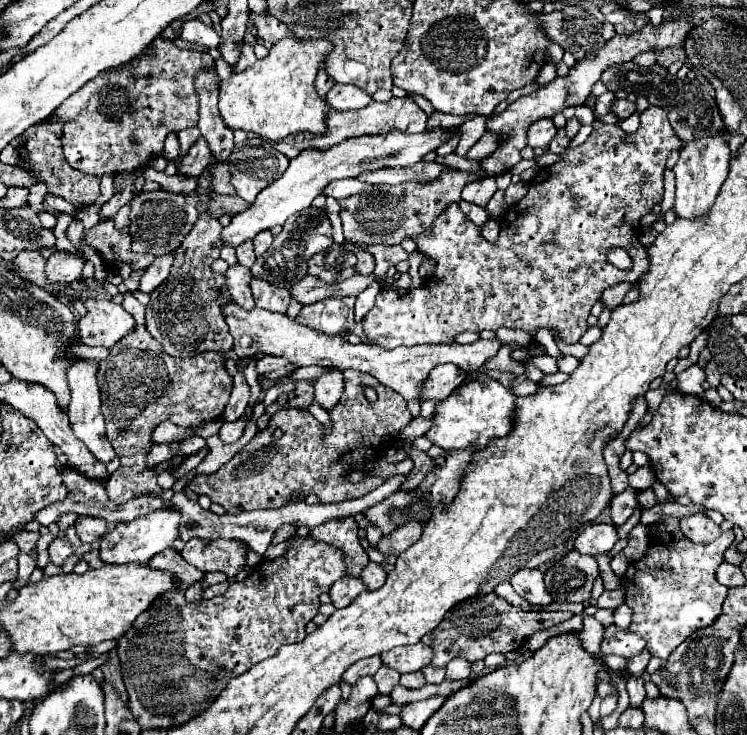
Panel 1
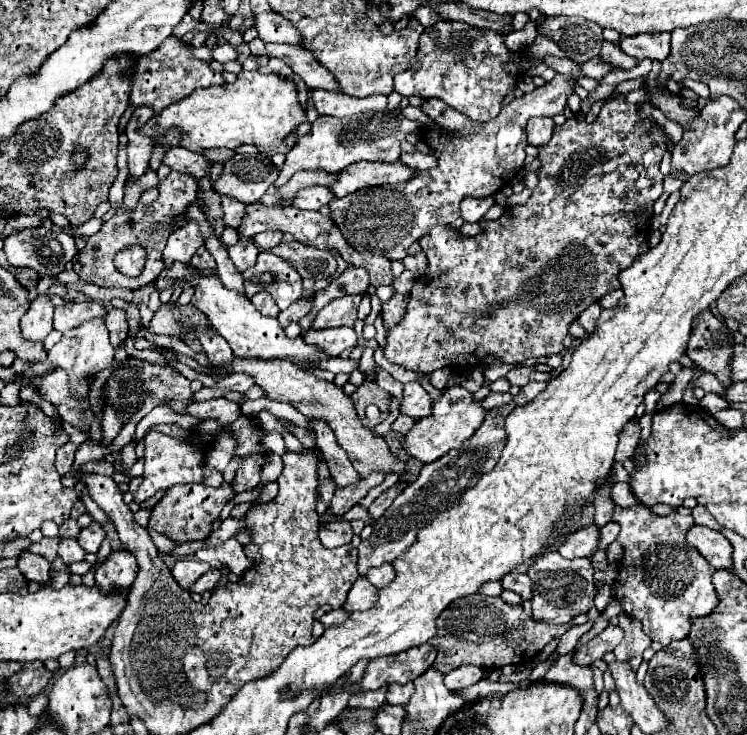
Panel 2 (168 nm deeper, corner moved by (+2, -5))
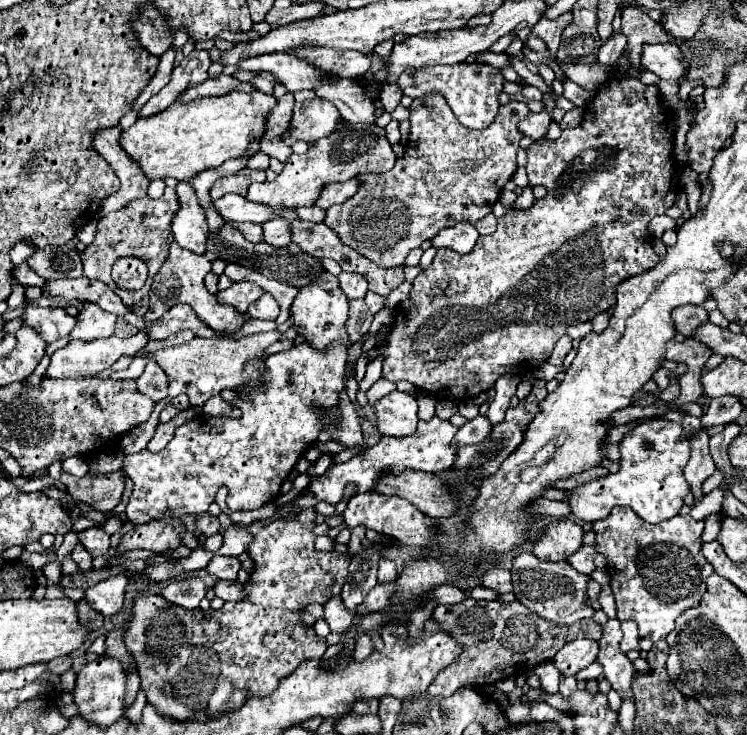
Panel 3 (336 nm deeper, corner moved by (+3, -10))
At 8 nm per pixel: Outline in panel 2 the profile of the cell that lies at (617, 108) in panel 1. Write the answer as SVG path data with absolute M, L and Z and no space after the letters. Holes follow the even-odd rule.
M618 94L618 96L610 98L608 102L604 102L600 114L596 116L596 120L592 124L578 122L576 118L570 118L570 120L566 120L564 126L554 126L554 134L552 134L550 142L546 146L538 148L538 158L540 158L540 168L536 172L538 174L538 186L534 188L530 200L526 204L506 208L504 214L496 222L486 222L486 226L484 226L484 242L478 240L478 238L460 240L458 232L450 230L448 226L436 226L426 236L422 236L420 238L420 246L422 246L422 250L428 256L428 268L422 274L422 278L428 284L420 284L420 292L410 292L410 302L408 302L408 308L406 308L406 316L386 336L384 356L390 362L394 362L394 364L404 366L406 370L430 374L430 372L440 370L440 368L458 368L458 370L464 370L464 368L468 368L472 364L478 364L484 356L494 356L494 358L502 360L504 364L518 364L518 362L524 362L528 358L552 356L552 354L562 352L564 338L568 336L568 326L592 302L598 302L608 292L620 288L618 274L624 268L628 268L630 262L636 256L640 256L642 252L650 250L650 246L646 244L648 242L646 238L650 234L650 224L648 222L652 220L652 206L654 206L656 198L660 198L662 192L664 192L664 188L662 188L664 174L660 172L658 164L662 160L662 154L666 152L666 140L664 140L664 134L656 128L656 122L652 118L640 118L638 108L640 108L638 104L626 102L624 94ZM640 134L648 134L648 144L644 144L644 140L640 140Z

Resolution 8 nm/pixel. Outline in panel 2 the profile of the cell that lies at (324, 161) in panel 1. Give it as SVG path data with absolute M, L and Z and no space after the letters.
M298 172L296 176L292 176L292 180L288 184L284 184L282 188L276 190L278 196L294 196L298 190L308 188L308 186L316 186L316 184L330 184L332 180L336 180L338 174L324 174L324 172Z

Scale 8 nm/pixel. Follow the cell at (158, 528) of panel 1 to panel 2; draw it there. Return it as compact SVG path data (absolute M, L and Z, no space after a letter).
M122 550L122 552L112 552L108 560L102 566L98 566L94 578L96 578L96 586L104 594L108 594L108 592L120 592L132 586L136 572L138 572L138 564L134 554Z

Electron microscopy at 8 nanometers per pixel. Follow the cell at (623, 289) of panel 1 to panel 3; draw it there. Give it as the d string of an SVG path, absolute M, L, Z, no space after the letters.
M585 321L585 323L575 323L575 325L571 325L571 327L569 327L567 335L569 335L571 339L577 339L577 337L585 337L587 333L591 333L591 329L593 329L591 321Z

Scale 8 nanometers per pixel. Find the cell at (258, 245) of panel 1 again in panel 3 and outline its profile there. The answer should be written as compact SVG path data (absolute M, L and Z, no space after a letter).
M273 219L263 223L263 241L275 247L287 247L291 243L289 223L283 219Z

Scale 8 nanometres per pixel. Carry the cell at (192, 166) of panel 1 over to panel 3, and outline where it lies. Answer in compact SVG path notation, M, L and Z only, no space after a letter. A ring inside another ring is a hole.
M165 187L165 193L159 197L159 199L151 199L151 197L143 197L143 199L137 199L133 203L129 203L127 207L123 207L121 211L115 211L111 215L105 215L99 219L97 223L97 235L95 235L95 241L91 245L85 247L85 251L81 253L81 261L83 261L83 277L87 279L99 279L103 281L105 285L109 285L121 299L127 307L133 307L137 305L147 293L149 293L149 287L151 287L151 281L155 277L155 273L161 269L163 261L167 259L169 255L169 245L173 241L173 233L171 233L171 221L175 217L175 213L179 211L179 199L177 199L177 193L175 189L171 187ZM123 255L135 255L135 257L141 257L147 261L149 265L149 279L145 283L143 289L135 291L135 293L123 293L117 283L111 279L111 265L117 257L123 257Z

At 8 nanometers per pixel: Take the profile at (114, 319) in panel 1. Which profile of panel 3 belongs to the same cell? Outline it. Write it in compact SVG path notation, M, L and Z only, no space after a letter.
M27 305L27 309L23 311L21 319L23 319L25 325L31 325L37 333L41 333L41 337L47 343L69 335L71 329L75 327L75 317L71 317L61 307L57 307L57 309L47 307L45 309L45 307Z

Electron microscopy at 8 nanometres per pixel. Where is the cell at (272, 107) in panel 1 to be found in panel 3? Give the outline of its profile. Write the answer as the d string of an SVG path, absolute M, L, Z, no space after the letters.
M231 91L219 97L197 97L191 103L173 103L159 115L139 117L133 127L121 133L121 147L141 165L143 173L151 181L163 179L163 177L175 177L179 181L187 181L199 171L219 167L223 161L233 157L243 157L249 151L251 137L261 141L265 133L265 121L269 113L275 109L275 105L277 105L277 99L263 91L253 91L253 93Z

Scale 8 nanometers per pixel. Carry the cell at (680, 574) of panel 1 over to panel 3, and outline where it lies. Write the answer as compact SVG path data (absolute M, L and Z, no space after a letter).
M613 507L611 513L605 519L599 519L593 523L593 529L597 531L597 549L607 557L607 571L611 575L611 591L615 595L617 603L617 619L633 619L639 625L639 637L661 641L667 639L667 635L675 629L677 617L691 609L699 607L699 601L703 593L707 591L705 579L713 573L713 567L703 559L699 547L701 547L701 533L703 533L703 521L695 521L691 515L687 517L671 517L661 523L647 523L639 515L635 515L629 507Z

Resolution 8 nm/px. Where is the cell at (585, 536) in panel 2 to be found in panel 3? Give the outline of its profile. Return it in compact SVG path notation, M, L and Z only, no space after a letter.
M571 519L547 525L547 533L535 543L533 553L543 561L565 561L583 547L583 533L583 527Z

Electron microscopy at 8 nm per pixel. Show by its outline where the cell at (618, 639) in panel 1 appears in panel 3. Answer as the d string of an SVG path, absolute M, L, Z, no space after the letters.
M579 639L575 643L567 643L565 647L561 647L561 651L557 651L553 659L553 665L561 671L563 677L573 677L577 675L577 671L589 667L597 659L597 651L599 651L597 641Z

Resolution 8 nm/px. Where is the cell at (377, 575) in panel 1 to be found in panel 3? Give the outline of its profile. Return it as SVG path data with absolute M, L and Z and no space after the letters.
M381 559L379 561L379 583L393 583L397 575L397 567L391 559Z

